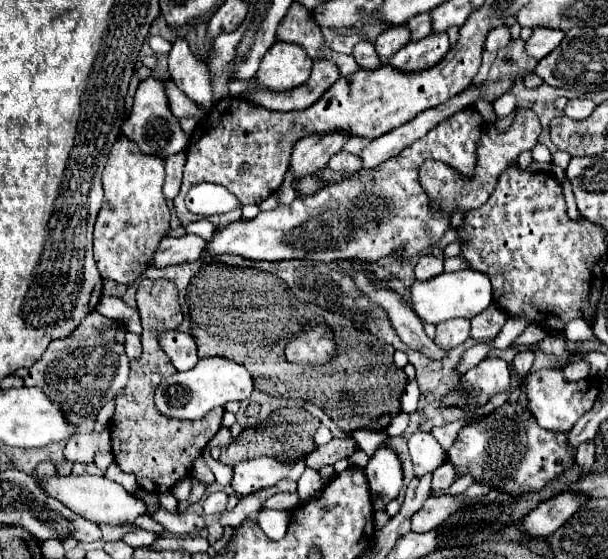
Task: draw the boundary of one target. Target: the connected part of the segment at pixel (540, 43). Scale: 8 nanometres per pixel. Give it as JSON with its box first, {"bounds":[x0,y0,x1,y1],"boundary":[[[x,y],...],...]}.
{"bounds":[527,28,563,60],"boundary":[[[535,28],[533,36],[527,42],[527,54],[533,56],[535,60],[541,60],[543,56],[547,56],[551,50],[555,50],[559,46],[559,42],[563,40],[563,32],[561,30],[549,30],[549,28]]]}

